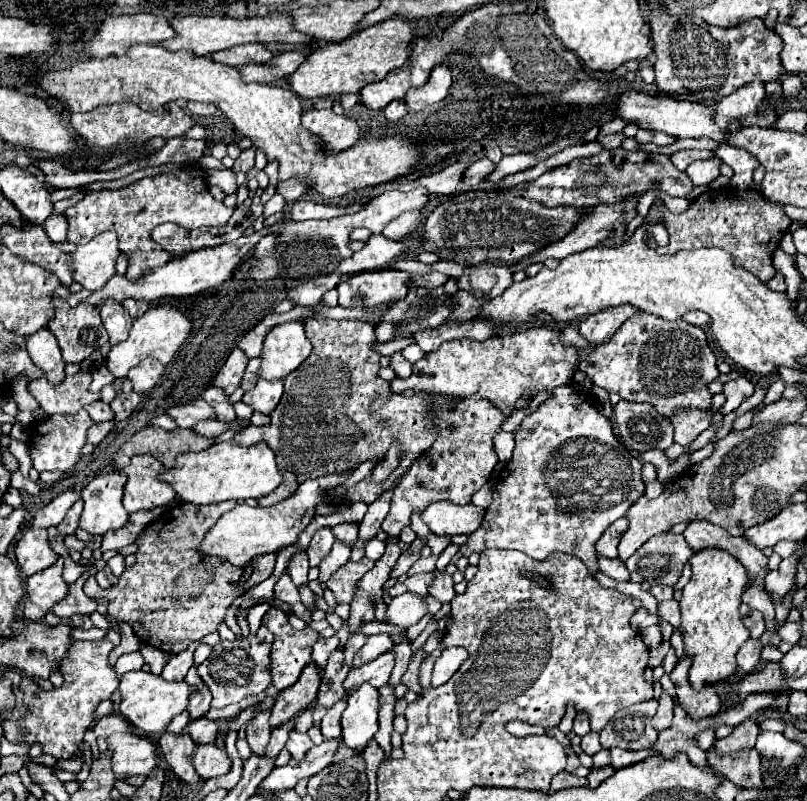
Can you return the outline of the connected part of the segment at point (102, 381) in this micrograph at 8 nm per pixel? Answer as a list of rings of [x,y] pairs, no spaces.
[[[103,367],[101,369],[95,369],[91,375],[93,375],[93,381],[91,381],[91,391],[93,393],[99,393],[107,383],[113,383],[115,381],[115,377],[107,369],[103,369]]]

